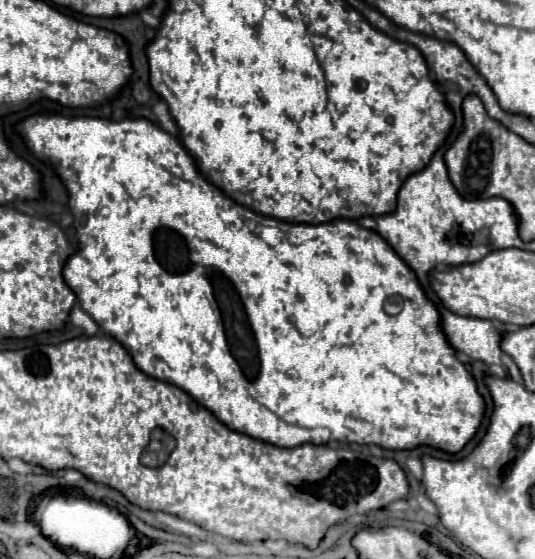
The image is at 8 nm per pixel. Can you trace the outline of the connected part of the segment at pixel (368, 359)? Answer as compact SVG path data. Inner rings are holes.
M34 115L34 117L28 117L20 127L18 131L22 133L22 137L26 139L28 143L28 149L42 161L50 161L58 175L64 179L66 187L68 187L68 193L70 193L70 211L74 215L74 229L76 229L76 235L78 235L78 251L66 261L64 265L64 279L68 283L68 287L72 291L76 291L76 297L78 297L78 303L82 305L82 309L92 315L92 319L102 327L104 333L108 333L110 337L114 337L116 341L120 341L128 353L132 355L134 363L138 369L142 369L146 375L154 377L154 379L160 379L160 381L166 381L166 383L174 383L178 385L180 389L186 389L186 393L190 393L200 405L204 405L206 409L210 409L224 425L228 425L230 429L234 431L240 431L240 433L246 433L254 439L260 439L260 441L266 441L266 443L272 443L276 447L298 447L298 445L304 445L304 443L312 443L312 445L326 445L330 441L338 441L338 443L358 443L358 445L378 445L378 447L384 447L384 449L390 449L390 451L400 451L400 449L416 449L420 445L428 445L428 447L434 447L434 449L440 449L440 451L446 451L446 453L458 453L466 447L466 443L470 439L474 439L474 435L478 433L480 425L482 425L482 419L484 419L484 411L486 411L486 403L482 399L482 395L478 393L478 387L476 387L476 381L474 381L474 375L466 369L466 365L458 359L458 351L450 345L450 341L446 341L446 335L442 333L442 325L438 325L438 321L442 321L440 317L440 311L438 307L428 299L426 291L420 287L418 279L416 279L416 273L402 261L402 257L398 257L398 253L394 253L394 249L390 249L390 245L376 233L376 231L368 231L364 229L362 225L358 225L356 221L346 221L346 219L338 219L338 221L332 221L332 223L324 223L324 225L292 225L288 221L280 221L280 219L274 219L274 217L266 217L266 215L260 215L260 213L254 213L252 209L244 207L244 205L238 205L234 199L230 199L222 189L218 189L214 183L210 183L202 171L198 169L194 157L182 147L182 143L168 135L164 129L160 129L158 125L150 123L148 119L138 119L138 121L130 121L130 119L124 119L124 121L108 121L108 119L94 119L94 117L62 117L62 115ZM390 295L400 295L404 299L404 307L398 315L388 315L384 311L384 301L390 297Z

